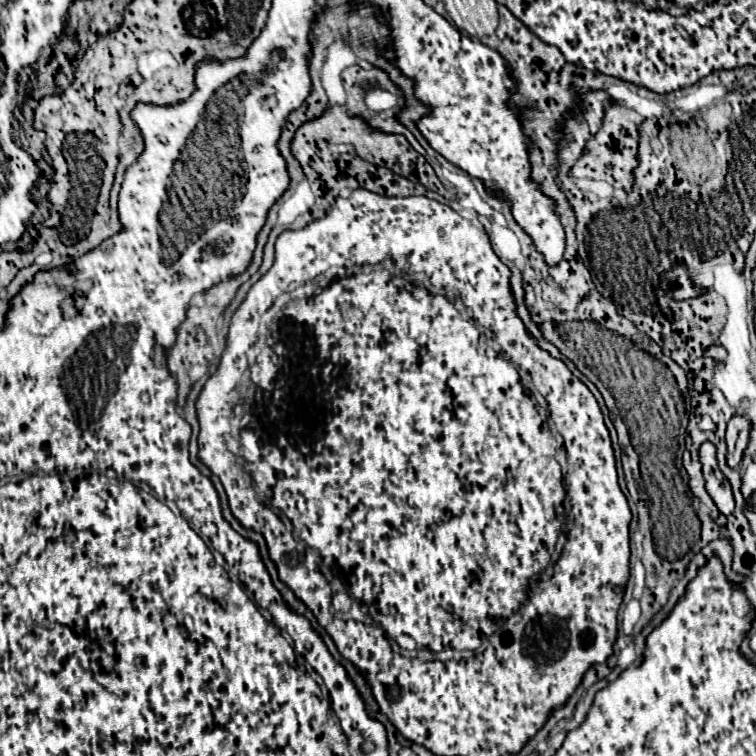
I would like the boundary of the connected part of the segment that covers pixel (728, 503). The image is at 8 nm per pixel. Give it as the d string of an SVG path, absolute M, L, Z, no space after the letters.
M704 442L700 446L700 462L702 462L702 472L706 478L706 490L714 498L716 506L720 508L722 514L732 514L736 508L736 500L732 494L732 486L718 468L716 460L716 446L712 442Z

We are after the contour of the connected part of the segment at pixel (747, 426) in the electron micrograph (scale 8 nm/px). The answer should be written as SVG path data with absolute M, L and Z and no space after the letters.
M736 414L728 422L726 444L728 444L728 464L732 468L736 468L738 462L742 460L742 454L748 446L748 440L750 440L750 430L752 430L752 422L746 416Z

